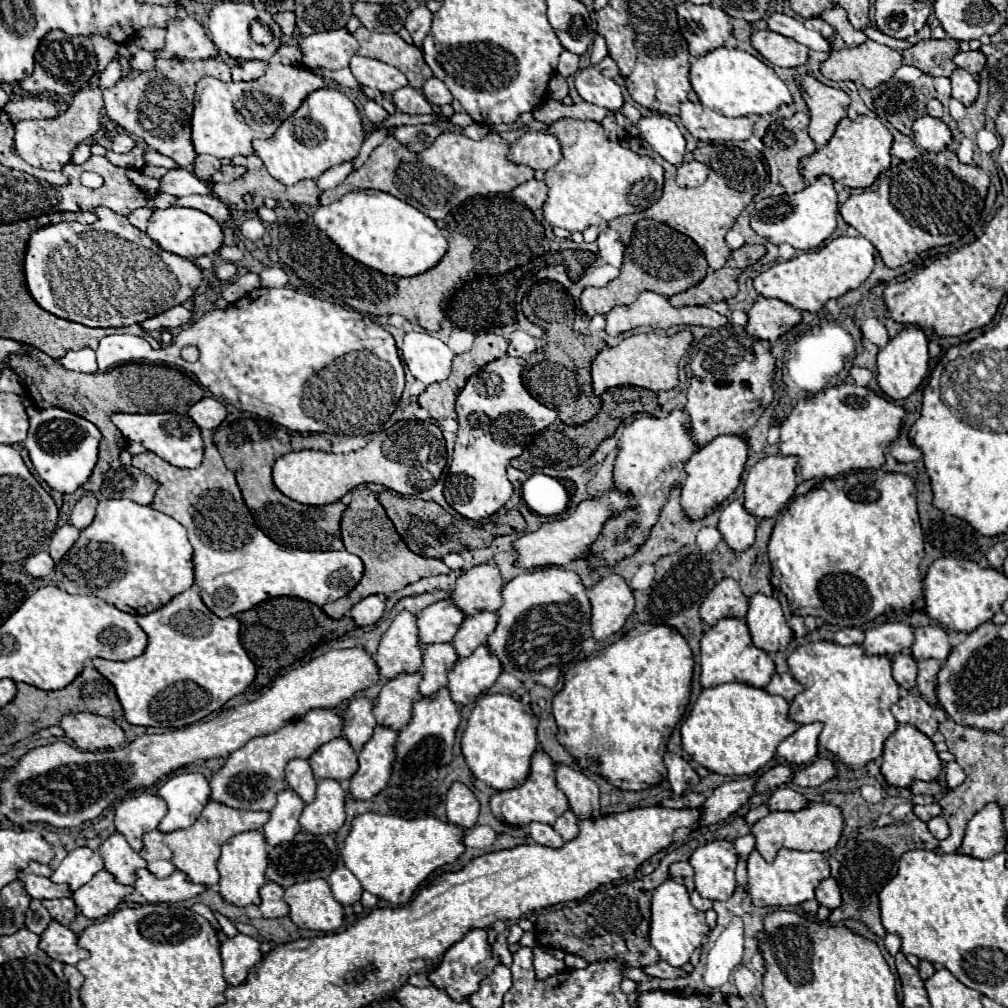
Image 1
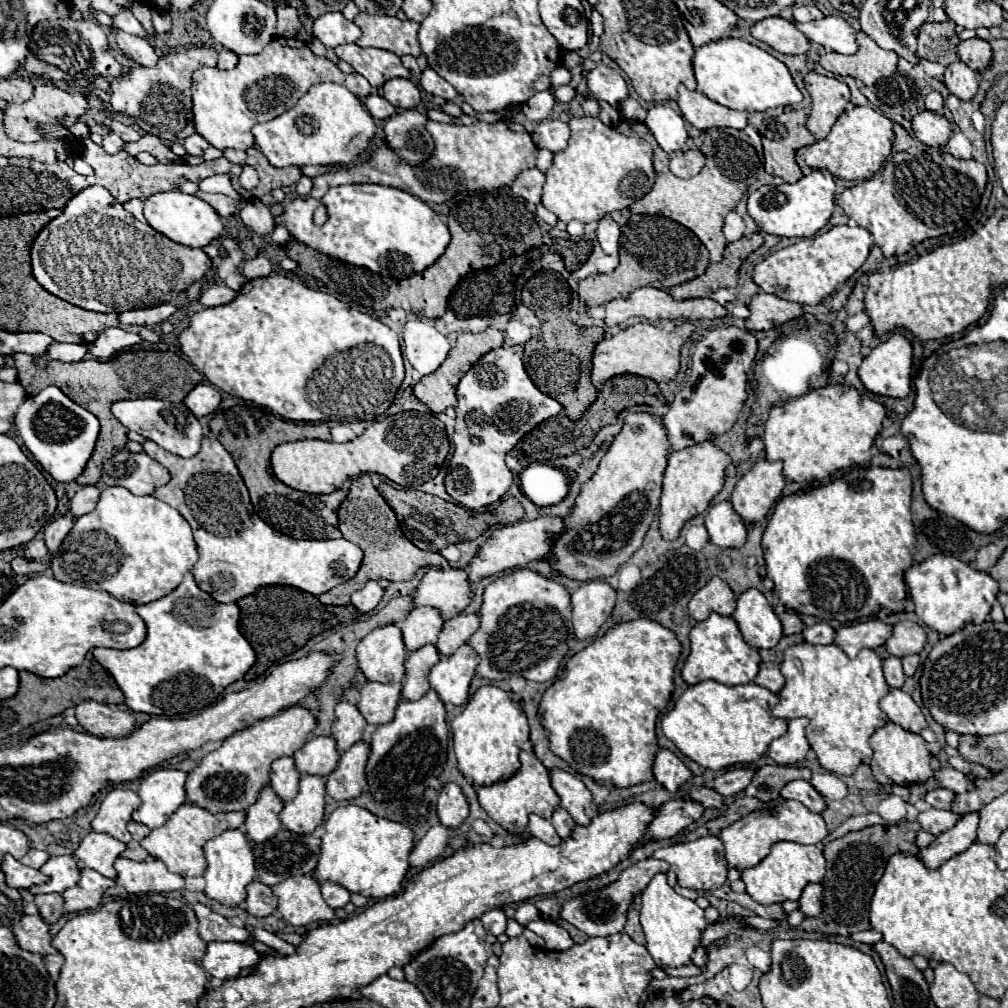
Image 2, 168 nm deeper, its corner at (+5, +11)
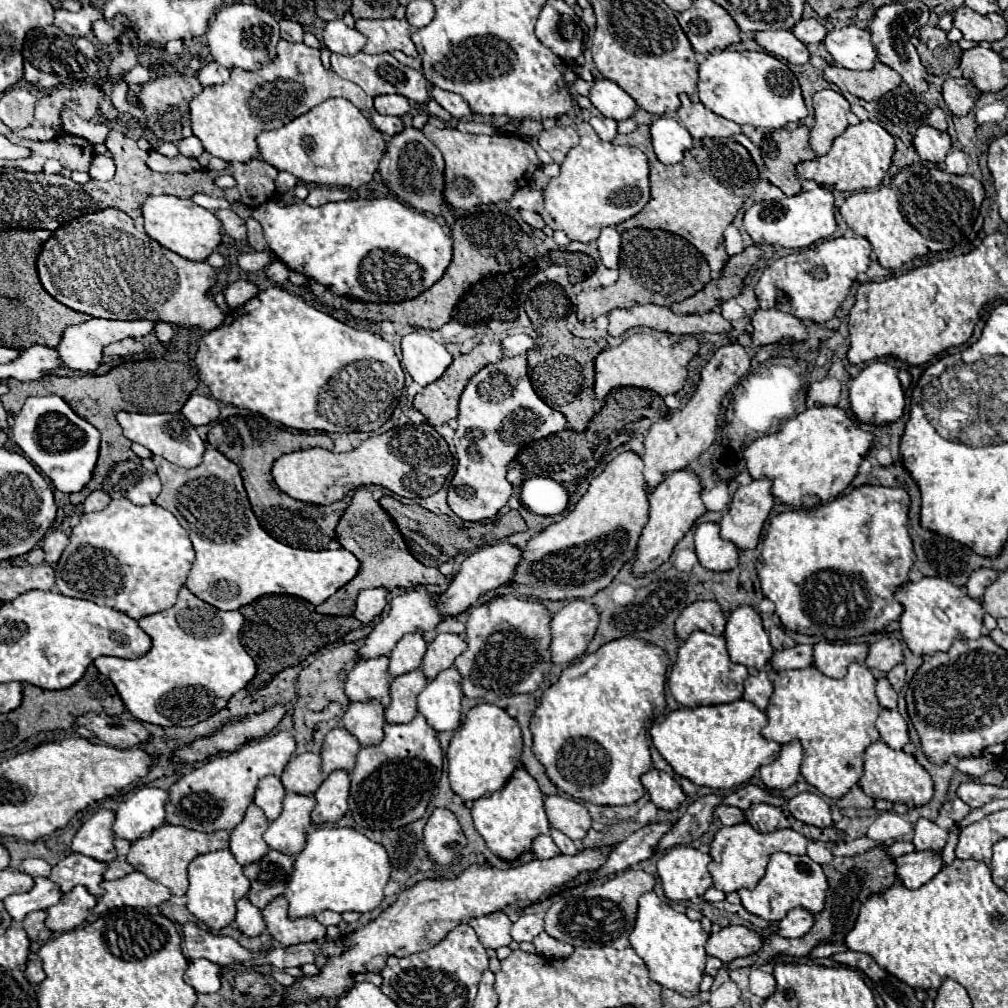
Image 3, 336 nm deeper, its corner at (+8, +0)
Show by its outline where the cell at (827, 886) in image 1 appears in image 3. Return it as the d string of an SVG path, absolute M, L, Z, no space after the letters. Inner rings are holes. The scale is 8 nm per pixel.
M793 908L781 922L779 934L783 938L801 938L813 928L813 914L805 908Z

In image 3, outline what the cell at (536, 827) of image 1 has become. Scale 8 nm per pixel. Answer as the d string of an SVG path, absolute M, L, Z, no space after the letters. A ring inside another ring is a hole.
M539 836L533 842L533 852L537 858L553 858L559 854L559 848L555 848L555 842L551 840L551 836Z

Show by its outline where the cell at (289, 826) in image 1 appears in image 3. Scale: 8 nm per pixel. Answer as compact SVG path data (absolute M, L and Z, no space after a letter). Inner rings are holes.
M251 804L245 812L243 822L235 830L231 830L229 850L233 852L241 866L247 866L267 854L269 846L263 840L263 832L267 830L267 826L269 820L265 812L257 804Z

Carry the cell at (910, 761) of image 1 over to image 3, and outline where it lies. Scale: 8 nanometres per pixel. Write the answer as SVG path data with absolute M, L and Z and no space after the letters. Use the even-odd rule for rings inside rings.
M883 740L873 742L865 750L865 774L859 780L859 786L863 792L871 798L885 798L891 802L903 802L909 808L913 806L923 806L931 800L933 796L933 780L929 772L915 760L915 756L905 754L903 750L893 750L889 748Z

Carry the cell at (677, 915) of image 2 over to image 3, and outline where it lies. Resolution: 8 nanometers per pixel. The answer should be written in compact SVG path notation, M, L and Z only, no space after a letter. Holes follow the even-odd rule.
M645 892L639 898L639 912L635 928L629 936L635 952L645 960L651 980L671 988L683 996L695 996L705 968L705 942L709 934L697 920L689 920L683 912L673 910L655 892Z

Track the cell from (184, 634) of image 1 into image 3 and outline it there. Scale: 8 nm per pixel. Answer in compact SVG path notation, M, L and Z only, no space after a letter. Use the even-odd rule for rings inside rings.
M185 586L179 590L175 606L141 618L139 626L151 638L151 650L145 656L139 660L111 660L101 656L95 660L95 666L115 684L127 710L141 722L159 726L195 726L203 718L209 718L225 708L229 698L237 690L245 688L257 672L253 658L239 644L239 628L243 626L243 616L239 612L223 612L213 608L211 604L193 596Z

